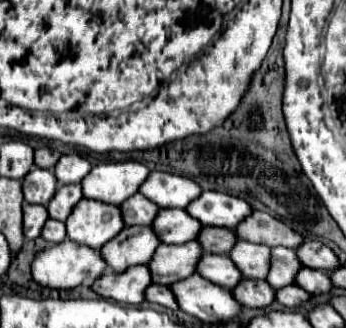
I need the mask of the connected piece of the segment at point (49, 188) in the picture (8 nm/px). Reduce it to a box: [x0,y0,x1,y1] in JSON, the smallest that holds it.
[23,168,57,204]

